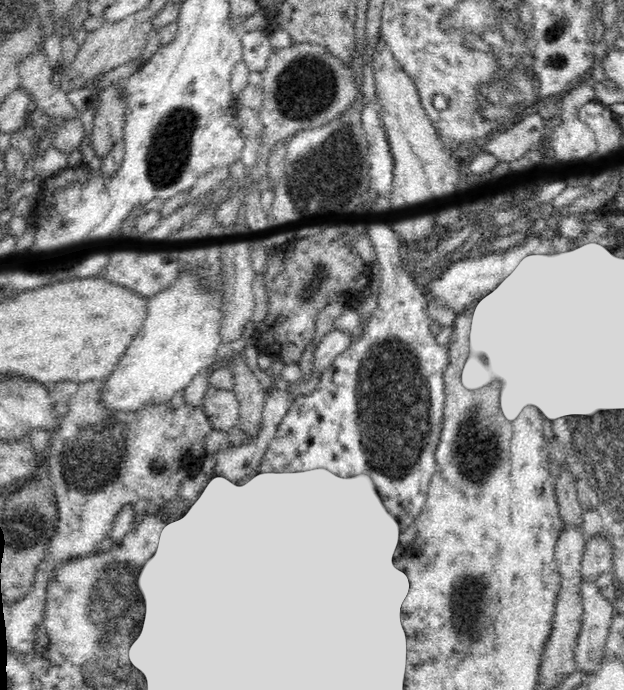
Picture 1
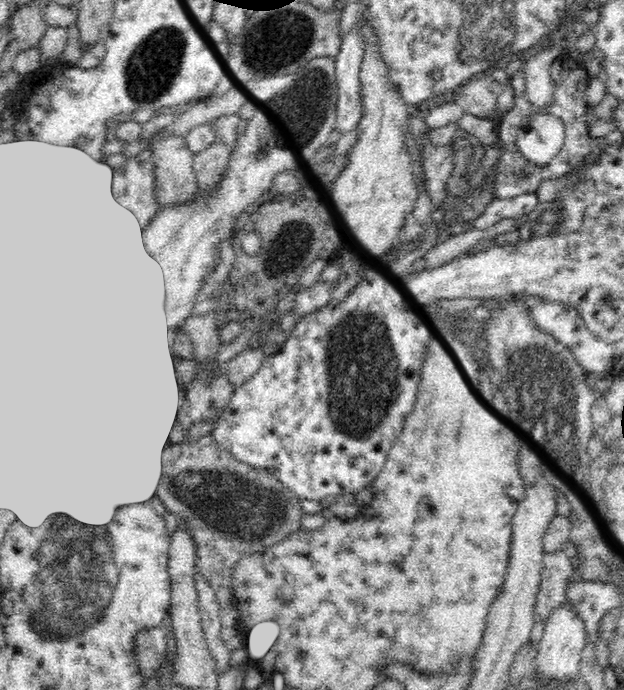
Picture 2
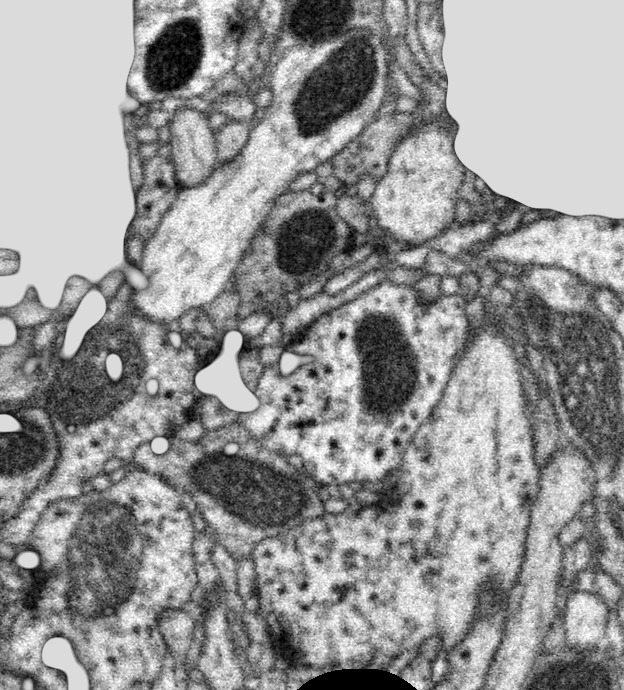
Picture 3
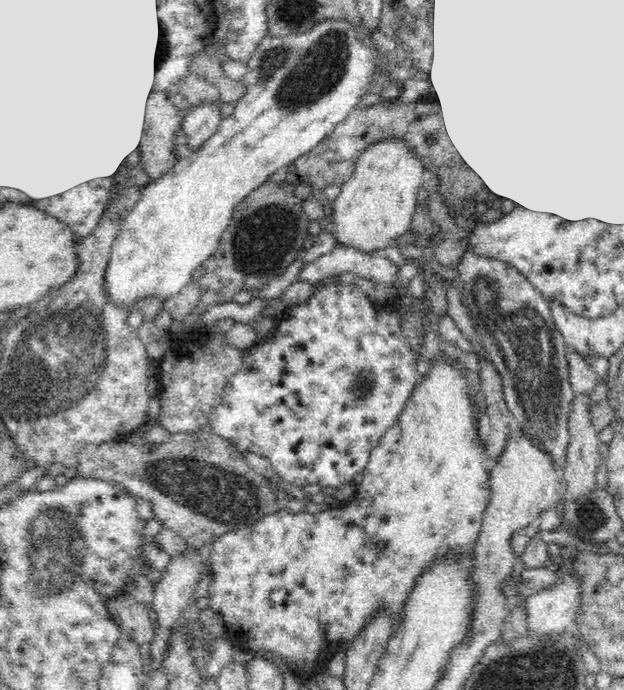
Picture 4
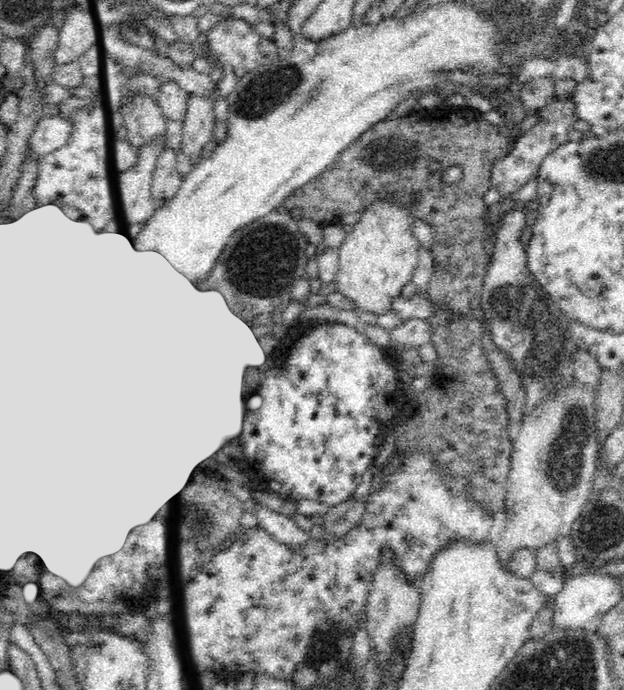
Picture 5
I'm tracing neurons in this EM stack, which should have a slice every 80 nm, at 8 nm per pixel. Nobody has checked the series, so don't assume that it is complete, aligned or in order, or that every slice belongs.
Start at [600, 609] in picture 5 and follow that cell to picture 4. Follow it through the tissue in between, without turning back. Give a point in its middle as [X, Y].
[552, 611]

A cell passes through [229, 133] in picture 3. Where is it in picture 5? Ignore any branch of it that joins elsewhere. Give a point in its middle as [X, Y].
[199, 129]

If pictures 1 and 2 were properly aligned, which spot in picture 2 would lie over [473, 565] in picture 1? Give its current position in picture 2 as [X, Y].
[428, 527]

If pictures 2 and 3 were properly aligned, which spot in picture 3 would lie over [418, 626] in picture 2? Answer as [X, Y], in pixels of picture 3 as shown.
[437, 615]

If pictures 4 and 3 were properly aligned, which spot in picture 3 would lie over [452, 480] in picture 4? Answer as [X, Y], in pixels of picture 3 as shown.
[495, 478]

